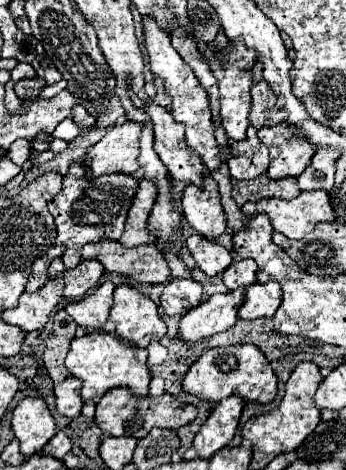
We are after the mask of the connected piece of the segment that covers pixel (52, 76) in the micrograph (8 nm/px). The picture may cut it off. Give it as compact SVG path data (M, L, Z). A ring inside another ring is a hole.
M38 68L36 74L38 74L38 78L42 78L46 82L46 86L52 86L52 84L56 84L56 82L62 80L62 74L58 70L54 70L54 68L48 68L48 70Z

